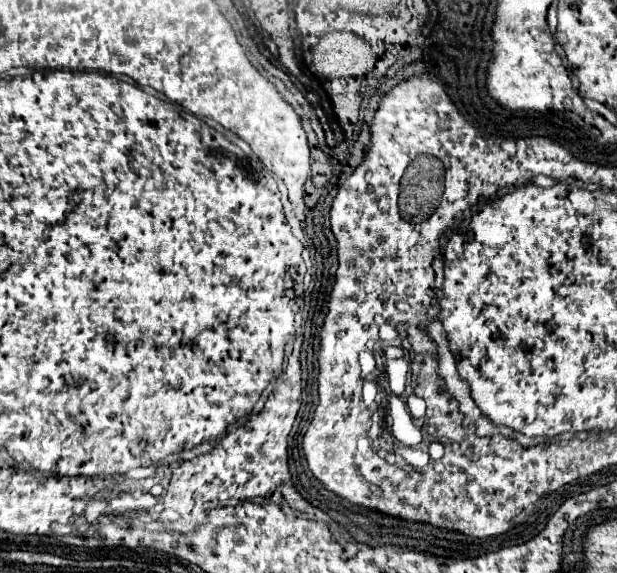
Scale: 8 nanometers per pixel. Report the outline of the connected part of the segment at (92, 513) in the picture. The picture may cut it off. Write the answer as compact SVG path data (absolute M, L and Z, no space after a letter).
M91 501L92 504L88 504L88 508L84 512L84 516L88 523L96 522L103 514L103 510L107 506L105 501Z

